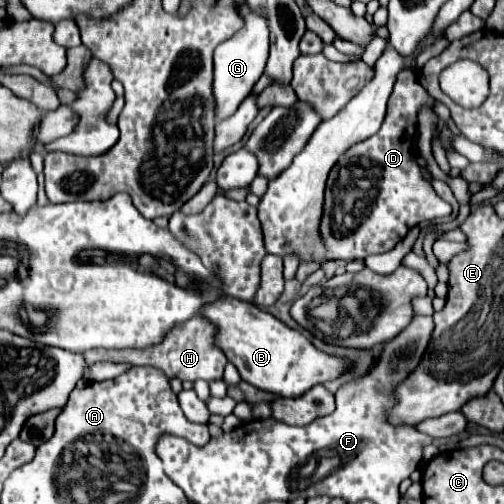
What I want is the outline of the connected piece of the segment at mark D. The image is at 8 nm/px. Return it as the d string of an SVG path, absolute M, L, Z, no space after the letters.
M403 71L389 97L387 115L379 133L353 145L331 169L325 189L323 219L319 223L325 261L353 261L375 253L387 253L409 233L411 227L451 215L451 205L421 177L415 161L417 109L421 105L431 107L431 103L433 99L419 85L415 73Z

